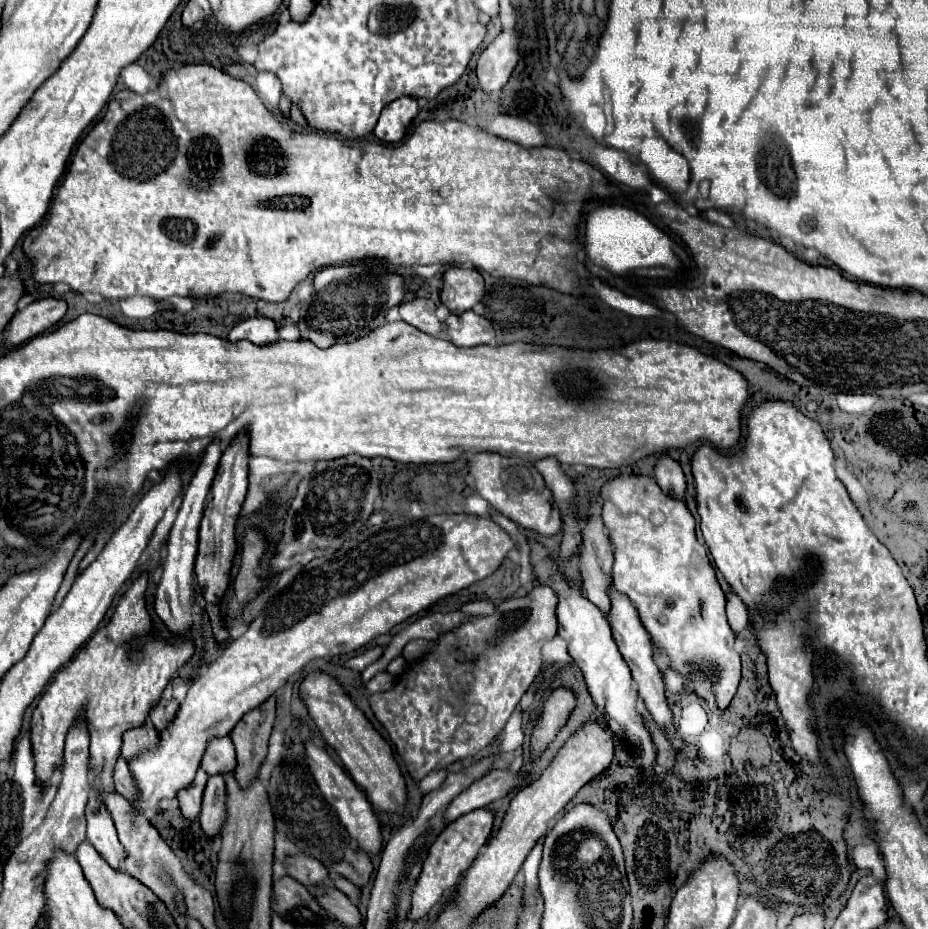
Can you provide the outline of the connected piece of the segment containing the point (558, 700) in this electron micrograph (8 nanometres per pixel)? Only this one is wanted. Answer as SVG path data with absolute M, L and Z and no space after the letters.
M556 688L554 694L544 704L542 718L538 720L538 724L532 732L532 752L544 750L554 740L554 736L564 726L572 708L574 708L572 692L566 688Z

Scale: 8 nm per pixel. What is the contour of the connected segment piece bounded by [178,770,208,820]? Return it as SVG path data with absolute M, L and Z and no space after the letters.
M198 770L194 782L192 782L188 788L180 790L180 796L178 796L178 800L180 800L180 810L182 810L182 814L184 814L186 818L190 818L190 820L196 820L198 814L200 814L202 792L204 792L206 780L208 780L208 774L206 774L204 770Z

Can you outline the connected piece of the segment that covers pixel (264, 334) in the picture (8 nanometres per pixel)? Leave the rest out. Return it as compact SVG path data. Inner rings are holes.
M264 316L248 318L232 328L228 340L250 340L252 344L270 344L278 340L278 326L274 320Z

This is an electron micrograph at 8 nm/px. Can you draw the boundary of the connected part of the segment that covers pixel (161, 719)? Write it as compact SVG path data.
M160 698L154 706L152 706L152 710L150 710L150 720L152 720L152 724L158 728L158 732L160 732L160 728L164 728L164 724L168 724L168 720L172 720L172 716L176 714L176 698L170 698L170 700L166 700L166 698Z

